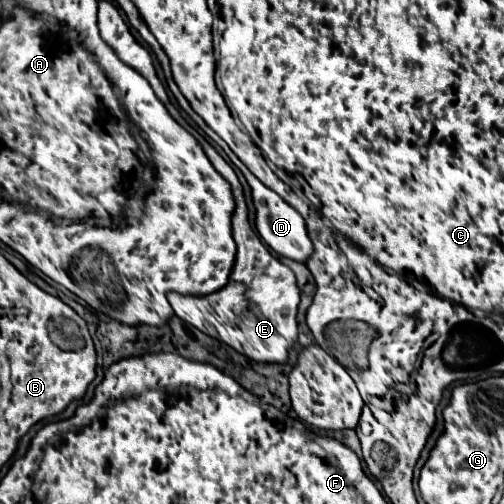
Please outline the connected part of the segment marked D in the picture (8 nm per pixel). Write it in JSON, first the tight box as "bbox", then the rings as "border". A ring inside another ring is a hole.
{"bbox":[246,174,312,262],"border":[[[252,174],[252,180],[246,180],[246,182],[252,188],[252,200],[256,206],[256,230],[262,242],[266,242],[268,248],[274,250],[278,256],[286,256],[296,262],[306,262],[312,252],[312,242],[306,232],[306,224],[302,216],[290,204],[286,204],[276,192],[266,188],[254,174]]]}

